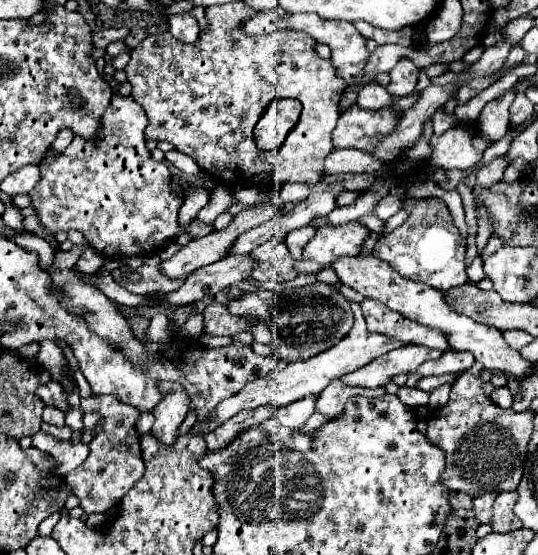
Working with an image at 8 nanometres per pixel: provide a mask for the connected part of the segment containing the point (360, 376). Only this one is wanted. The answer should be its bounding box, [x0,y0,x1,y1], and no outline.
[342,345,442,387]

